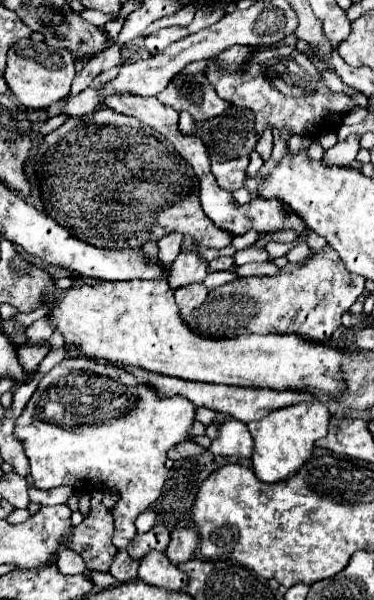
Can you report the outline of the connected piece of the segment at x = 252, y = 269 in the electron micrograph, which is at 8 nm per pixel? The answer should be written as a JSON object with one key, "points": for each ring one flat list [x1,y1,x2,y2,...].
{"points":[[266,261,266,263,246,263,242,267,236,267,234,273,238,277,248,277,248,275,258,275,258,277,260,275,276,275,278,267,272,265,270,261]]}

